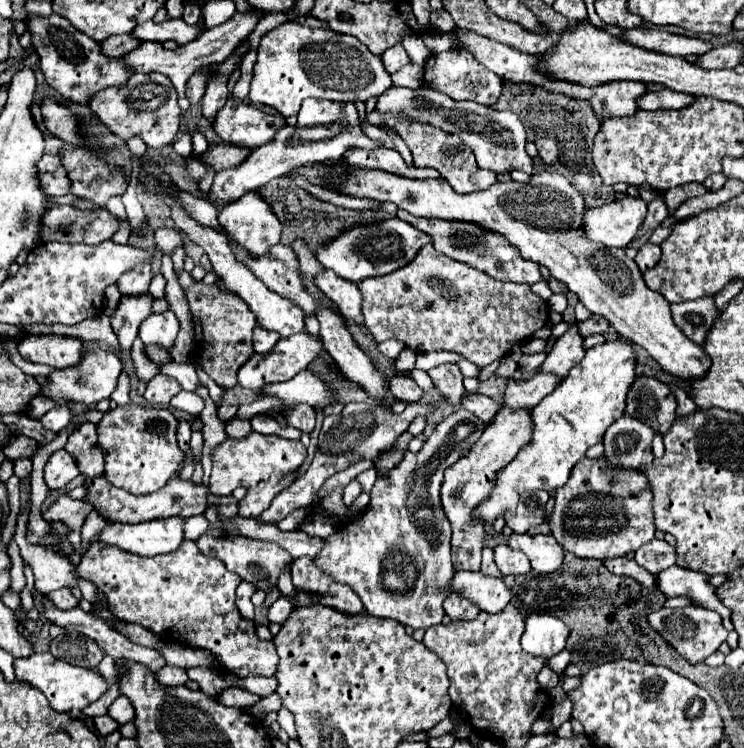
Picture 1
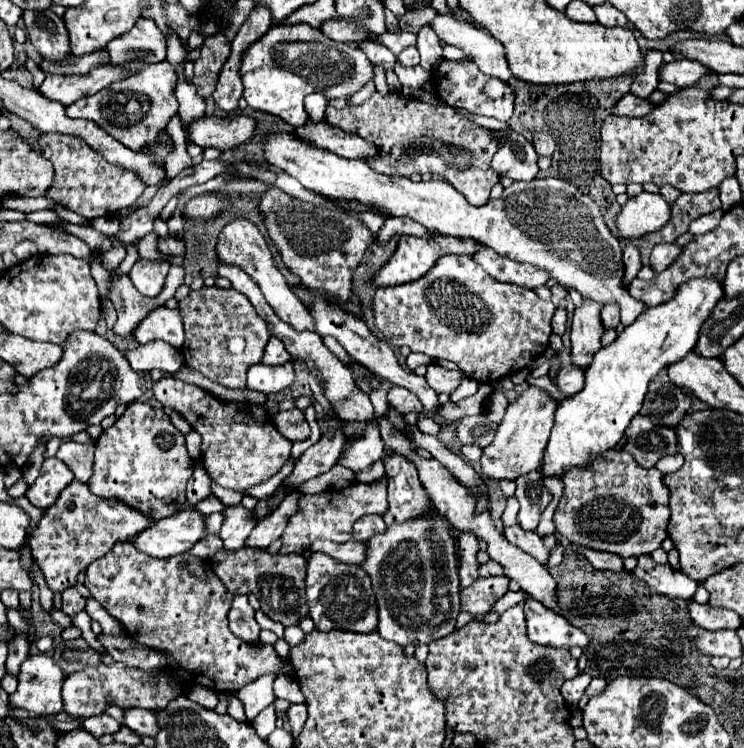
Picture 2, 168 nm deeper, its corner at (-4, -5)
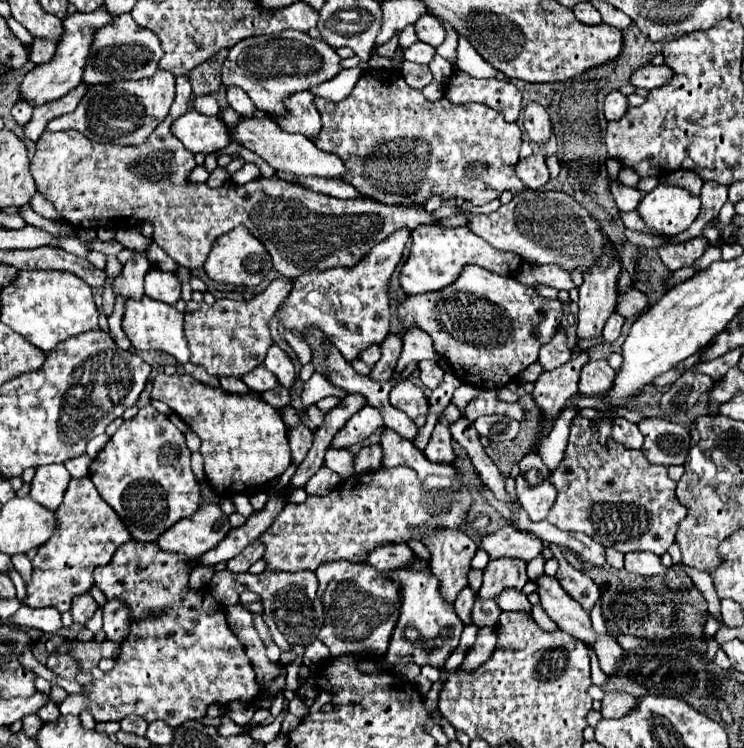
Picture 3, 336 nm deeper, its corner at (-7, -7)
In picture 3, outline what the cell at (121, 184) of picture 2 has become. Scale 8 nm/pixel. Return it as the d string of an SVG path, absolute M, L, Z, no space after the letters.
M188 75L176 77L176 99L170 107L168 117L152 131L146 143L138 147L120 147L120 145L102 145L92 143L78 131L62 131L48 133L48 141L42 139L38 143L36 155L30 163L30 173L36 181L36 187L48 201L56 207L58 215L72 223L74 227L84 229L126 229L140 227L142 223L152 223L154 241L182 267L200 269L210 253L212 243L232 231L238 225L244 225L270 253L274 269L286 277L296 279L306 271L316 269L332 269L332 267L354 267L364 253L368 253L374 245L388 239L394 231L406 227L414 231L420 225L434 225L440 219L428 215L422 207L390 207L372 199L336 199L330 195L314 193L298 185L290 185L280 179L258 177L246 185L238 187L218 187L212 189L206 183L190 183L188 175L196 167L194 155L184 149L184 145L168 131L170 123L188 111L188 99L192 97L192 89L188 83Z

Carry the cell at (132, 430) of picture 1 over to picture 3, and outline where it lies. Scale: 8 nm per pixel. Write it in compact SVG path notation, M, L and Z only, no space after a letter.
M152 405L144 407L144 413L136 415L130 421L124 421L116 435L106 443L98 457L90 465L90 479L96 485L102 499L120 515L128 533L138 543L154 543L158 537L168 531L176 521L190 517L202 503L200 485L190 469L190 449L186 447L184 435L170 423L166 413L156 411Z

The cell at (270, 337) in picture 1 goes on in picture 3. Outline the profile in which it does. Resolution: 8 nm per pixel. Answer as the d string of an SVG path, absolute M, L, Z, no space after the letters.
M272 345L272 347L268 349L268 355L266 355L266 359L264 359L264 367L270 369L270 371L276 375L276 379L278 379L278 383L280 383L282 387L290 389L290 387L294 385L294 381L296 381L296 371L294 371L292 359L290 359L278 345Z

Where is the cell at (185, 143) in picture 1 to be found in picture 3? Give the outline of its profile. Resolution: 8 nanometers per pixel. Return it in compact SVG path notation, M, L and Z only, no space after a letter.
M208 95L208 97L196 97L194 99L194 109L204 113L204 115L218 115L220 113L218 101L212 95Z

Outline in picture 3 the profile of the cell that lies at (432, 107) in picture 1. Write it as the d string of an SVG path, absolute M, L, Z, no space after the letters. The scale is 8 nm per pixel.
M540 153L532 155L528 159L520 159L520 163L516 165L516 173L522 179L522 183L526 187L530 187L530 189L540 189L550 179L546 161L544 161L544 157Z

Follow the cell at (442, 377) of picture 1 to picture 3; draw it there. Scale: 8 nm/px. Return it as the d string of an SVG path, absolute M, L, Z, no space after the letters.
M418 361L418 369L420 369L420 381L426 389L438 387L438 383L444 377L444 369L436 361Z

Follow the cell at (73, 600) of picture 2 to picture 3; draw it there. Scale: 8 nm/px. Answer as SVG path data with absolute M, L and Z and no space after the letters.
M84 593L84 595L78 595L74 601L72 601L72 617L76 623L84 625L88 619L92 619L92 615L96 613L98 609L98 603L92 599L92 595Z

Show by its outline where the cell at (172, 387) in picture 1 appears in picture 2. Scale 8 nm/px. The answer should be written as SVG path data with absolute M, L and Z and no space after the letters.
M171 377L161 379L153 385L155 399L177 413L181 413L187 423L203 437L201 441L201 459L211 475L211 479L239 493L259 485L281 471L291 453L291 441L285 439L269 419L267 411L253 403L231 403L213 397L197 385L175 381Z

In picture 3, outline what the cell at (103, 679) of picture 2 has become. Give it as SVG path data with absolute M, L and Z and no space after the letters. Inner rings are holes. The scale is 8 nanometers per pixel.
M136 541L124 543L106 567L98 567L94 571L96 587L100 587L108 599L124 599L132 609L134 621L130 627L130 635L120 645L120 655L114 669L108 671L102 679L92 681L92 685L84 687L88 695L68 695L64 703L60 703L62 715L78 715L82 709L90 709L96 721L122 721L126 715L134 713L148 723L160 719L176 729L184 721L202 719L208 707L214 703L230 705L232 701L252 703L260 699L262 687L256 681L256 673L244 651L244 645L226 623L222 605L216 603L208 589L188 589L188 577L190 567L184 557L162 551L156 543ZM148 611L164 613L158 617L150 617Z

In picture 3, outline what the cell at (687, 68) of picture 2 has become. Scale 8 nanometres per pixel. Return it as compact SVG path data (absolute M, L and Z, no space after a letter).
M648 65L648 67L640 67L640 71L634 71L630 85L640 89L654 89L654 87L662 87L670 79L672 79L672 71L666 65L660 67Z

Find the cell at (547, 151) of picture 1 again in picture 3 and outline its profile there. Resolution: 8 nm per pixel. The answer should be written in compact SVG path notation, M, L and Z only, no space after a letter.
M530 103L530 105L526 105L526 109L524 109L524 113L522 113L522 117L524 117L524 129L526 129L526 133L528 133L528 137L534 141L534 143L544 143L544 141L548 141L548 137L550 137L550 117L548 117L548 111L542 107L542 105L538 105L538 103Z

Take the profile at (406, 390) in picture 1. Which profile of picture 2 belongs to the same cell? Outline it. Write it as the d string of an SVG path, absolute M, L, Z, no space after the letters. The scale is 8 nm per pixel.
M391 387L389 389L389 393L387 393L387 397L389 397L389 403L399 411L399 413L411 413L411 411L415 411L415 413L419 413L421 409L423 409L423 405L421 405L421 401L417 401L417 397L413 395L413 393L409 393L407 389L403 389L403 387Z

